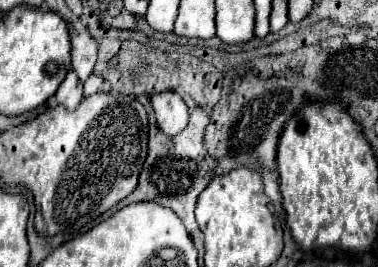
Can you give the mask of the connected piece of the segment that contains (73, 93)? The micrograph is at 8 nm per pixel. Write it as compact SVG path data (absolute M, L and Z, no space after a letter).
M70 70L64 78L64 82L60 84L60 88L56 90L56 100L58 104L66 106L68 110L74 110L74 106L78 106L78 102L82 100L82 82L76 76L74 70Z

